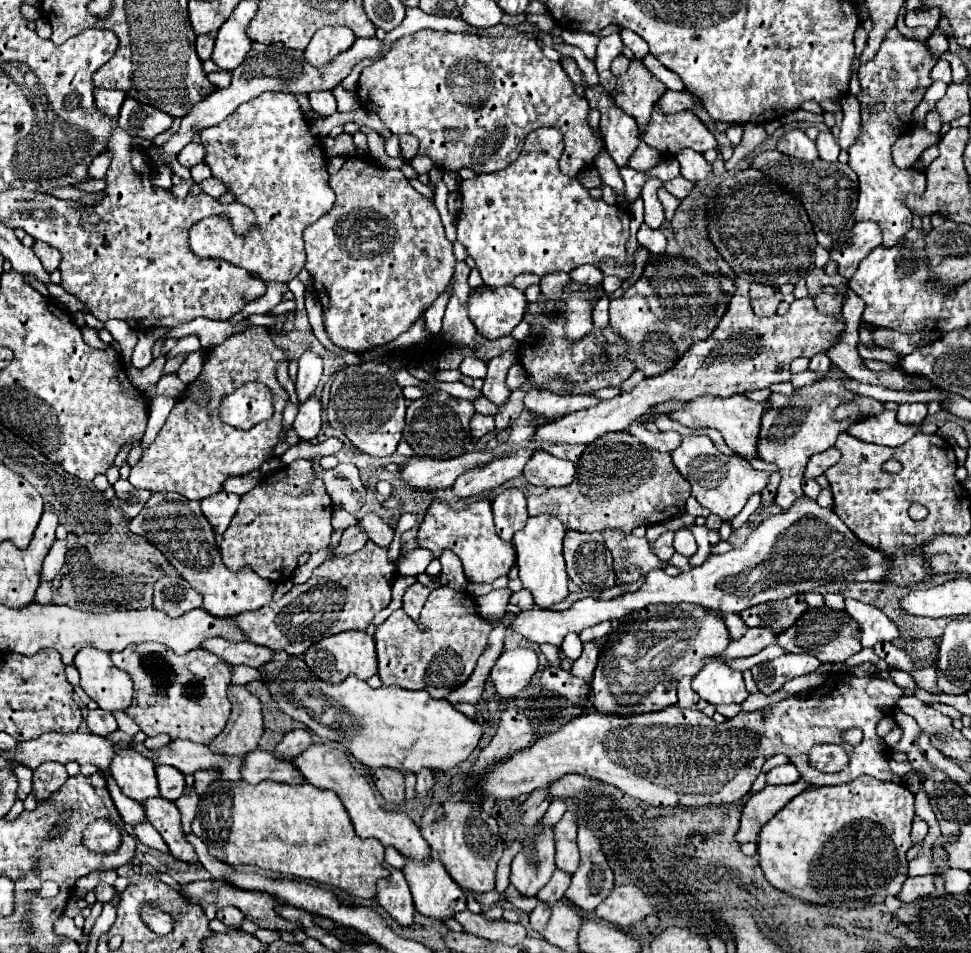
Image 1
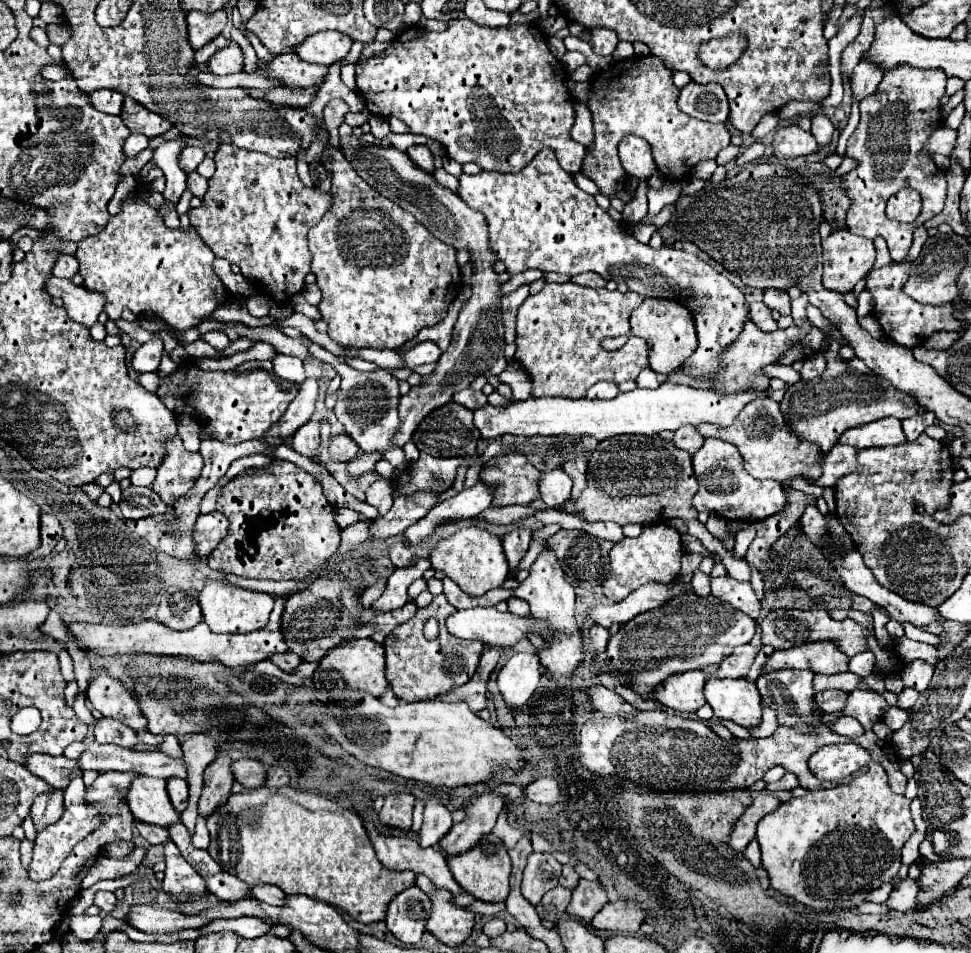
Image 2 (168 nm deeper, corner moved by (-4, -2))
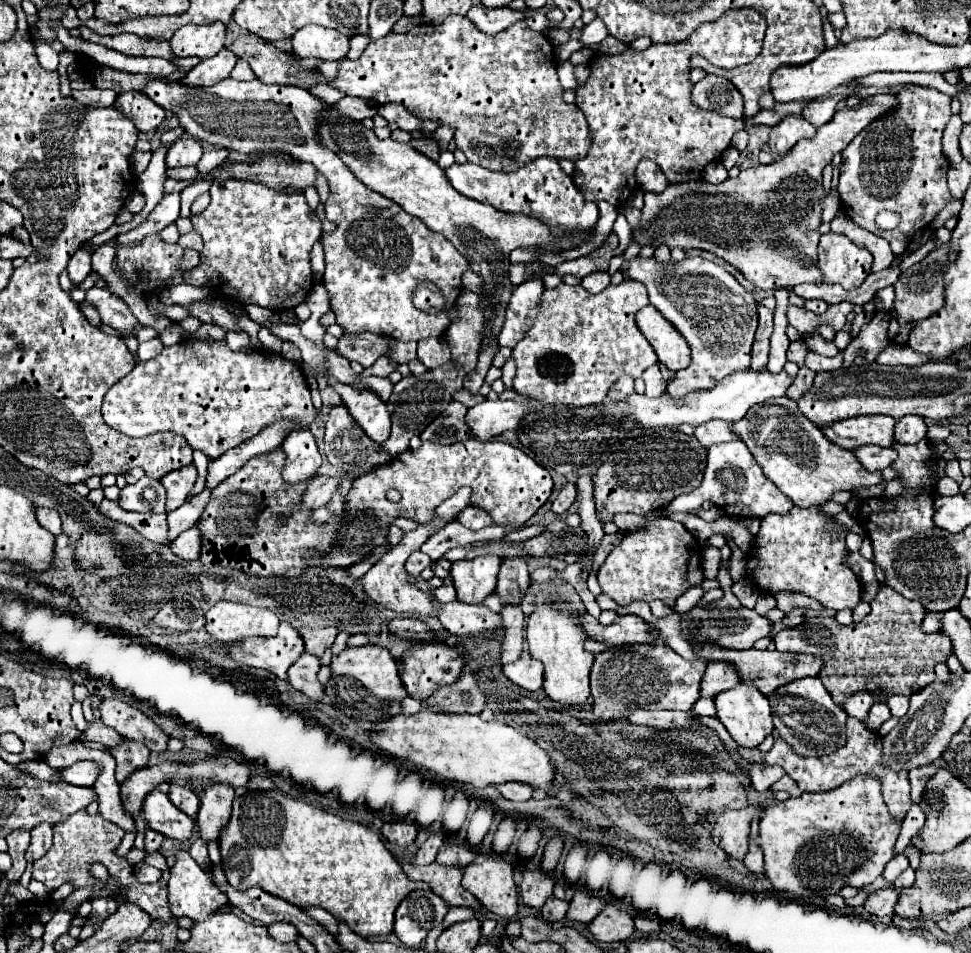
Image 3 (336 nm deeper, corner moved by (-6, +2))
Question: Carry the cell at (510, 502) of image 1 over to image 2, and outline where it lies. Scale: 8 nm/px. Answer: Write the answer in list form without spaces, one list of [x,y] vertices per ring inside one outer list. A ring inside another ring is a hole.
[[[518,525],[514,531],[506,533],[502,537],[502,543],[504,543],[504,555],[510,563],[510,571],[516,569],[518,561],[524,557],[524,553],[528,551],[528,545],[530,545],[530,537],[532,537],[532,529],[530,527],[524,527],[524,525]]]

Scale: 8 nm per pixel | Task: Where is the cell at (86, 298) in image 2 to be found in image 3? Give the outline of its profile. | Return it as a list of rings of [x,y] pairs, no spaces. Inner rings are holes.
[[[92,287],[88,289],[86,301],[92,303],[100,311],[102,323],[116,329],[122,337],[134,335],[134,327],[138,325],[138,319],[134,317],[134,313],[128,309],[128,305],[120,297],[112,295],[108,289]]]

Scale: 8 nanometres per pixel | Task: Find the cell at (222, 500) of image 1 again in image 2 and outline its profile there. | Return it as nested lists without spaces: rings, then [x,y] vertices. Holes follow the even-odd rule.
[[[212,511],[212,513],[200,515],[194,531],[198,557],[206,559],[212,553],[212,549],[216,549],[216,545],[224,539],[226,533],[228,533],[228,517],[224,517],[224,513]]]

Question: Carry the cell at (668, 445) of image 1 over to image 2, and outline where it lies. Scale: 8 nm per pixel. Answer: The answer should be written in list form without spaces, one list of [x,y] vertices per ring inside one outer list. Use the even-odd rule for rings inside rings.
[[[680,427],[674,431],[674,437],[672,437],[672,443],[678,447],[678,449],[684,449],[688,453],[696,453],[702,443],[704,443],[704,437],[694,429],[694,427]]]

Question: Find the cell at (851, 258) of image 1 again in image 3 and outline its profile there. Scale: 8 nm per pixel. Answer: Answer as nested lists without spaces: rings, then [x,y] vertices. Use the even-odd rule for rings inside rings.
[[[826,233],[818,243],[816,265],[824,283],[840,283],[844,289],[856,289],[870,275],[872,255],[844,235]]]

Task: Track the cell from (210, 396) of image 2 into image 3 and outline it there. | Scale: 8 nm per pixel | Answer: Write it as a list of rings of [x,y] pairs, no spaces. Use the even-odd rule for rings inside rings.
[[[182,339],[172,347],[164,347],[158,357],[138,361],[132,373],[106,393],[102,415],[112,429],[128,437],[146,437],[158,431],[182,433],[192,449],[202,451],[208,459],[218,459],[228,449],[256,437],[266,425],[272,425],[278,419],[290,417],[292,421],[298,421],[298,429],[310,429],[312,421],[318,417],[318,409],[312,405],[308,383],[298,363],[266,349],[232,351],[226,345],[226,339]]]

